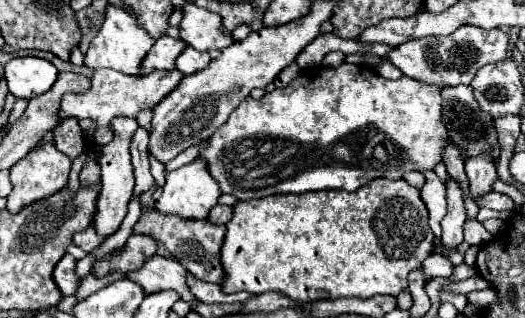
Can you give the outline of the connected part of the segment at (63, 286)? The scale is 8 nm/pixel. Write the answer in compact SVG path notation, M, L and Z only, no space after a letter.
M66 253L54 269L54 281L64 295L76 295L76 287L80 287L80 279L76 275L76 259Z

